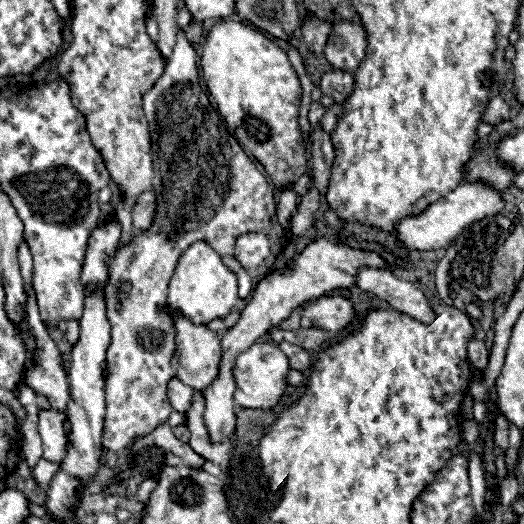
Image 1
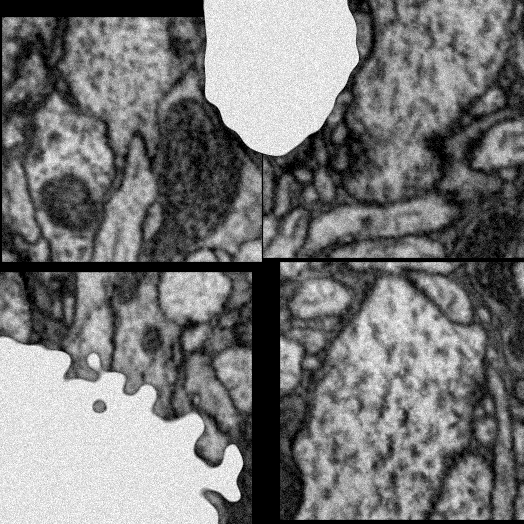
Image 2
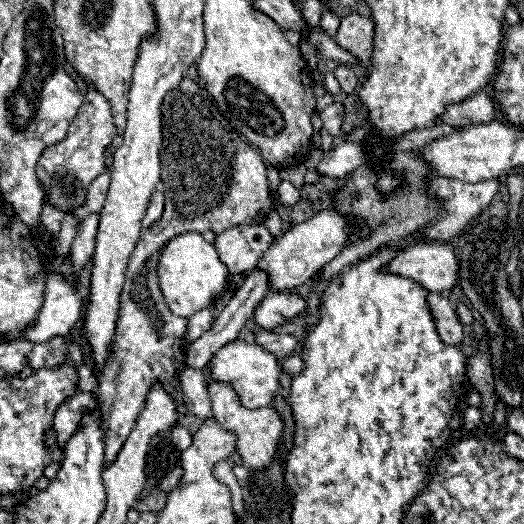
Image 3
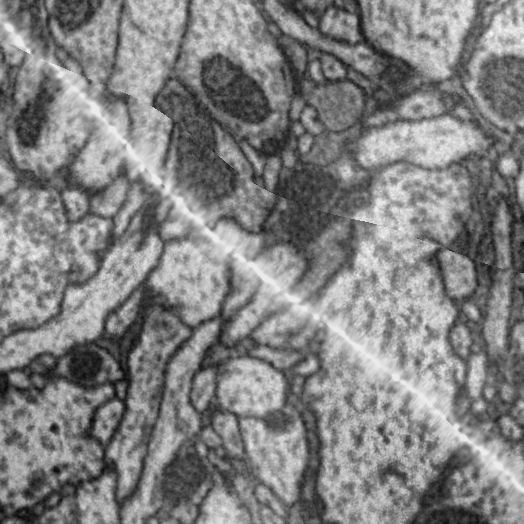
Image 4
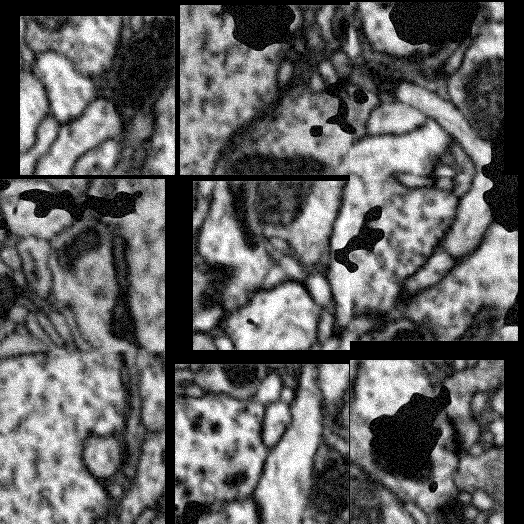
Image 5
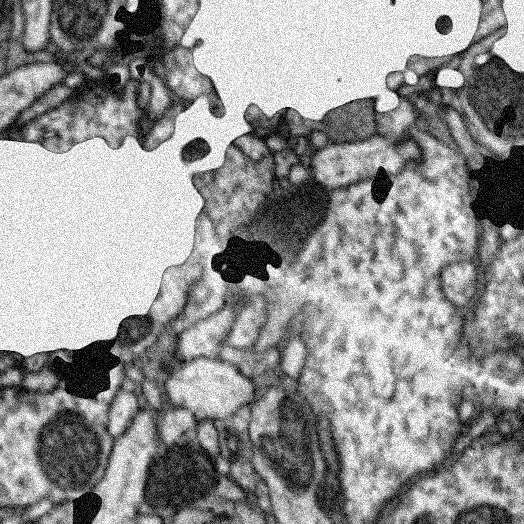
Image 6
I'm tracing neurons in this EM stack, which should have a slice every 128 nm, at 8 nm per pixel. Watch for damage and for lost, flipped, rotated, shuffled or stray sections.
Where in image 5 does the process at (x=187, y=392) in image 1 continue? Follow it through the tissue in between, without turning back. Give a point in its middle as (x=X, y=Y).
(x=35, y=253)

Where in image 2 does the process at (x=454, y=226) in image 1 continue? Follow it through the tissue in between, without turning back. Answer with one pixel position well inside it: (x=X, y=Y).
(x=433, y=212)

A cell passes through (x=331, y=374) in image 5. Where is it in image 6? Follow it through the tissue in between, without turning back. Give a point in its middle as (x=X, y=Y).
(x=206, y=297)

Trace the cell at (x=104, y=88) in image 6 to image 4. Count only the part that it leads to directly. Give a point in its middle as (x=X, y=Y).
(x=95, y=167)

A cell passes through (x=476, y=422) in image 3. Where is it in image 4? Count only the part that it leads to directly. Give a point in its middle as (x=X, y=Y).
(x=478, y=365)

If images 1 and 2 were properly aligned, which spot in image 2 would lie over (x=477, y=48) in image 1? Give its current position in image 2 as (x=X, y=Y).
(x=486, y=35)

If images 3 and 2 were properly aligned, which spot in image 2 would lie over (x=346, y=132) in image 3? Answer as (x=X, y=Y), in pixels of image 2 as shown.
(x=347, y=128)

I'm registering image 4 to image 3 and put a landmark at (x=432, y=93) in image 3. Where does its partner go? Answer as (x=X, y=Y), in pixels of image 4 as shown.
(x=415, y=83)

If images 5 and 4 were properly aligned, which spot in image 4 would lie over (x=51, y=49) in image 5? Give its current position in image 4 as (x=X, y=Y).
(x=209, y=209)

